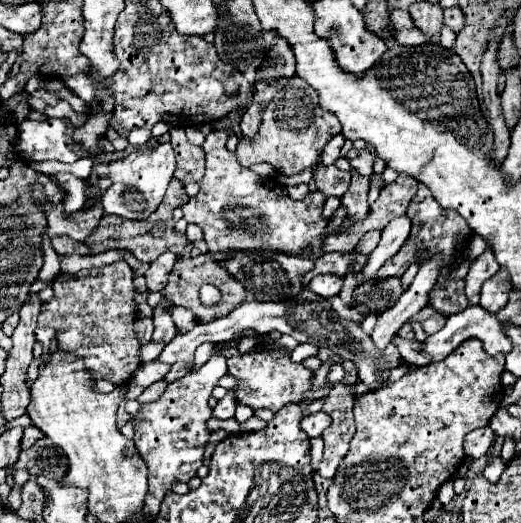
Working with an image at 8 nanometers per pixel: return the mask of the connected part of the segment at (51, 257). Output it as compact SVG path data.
M47 231L44 233L42 251L44 255L44 265L42 265L42 269L40 269L38 281L48 283L48 281L52 281L52 279L56 279L56 277L60 275L60 257L58 257L58 253L52 249L52 245L50 245L50 241L48 241Z

